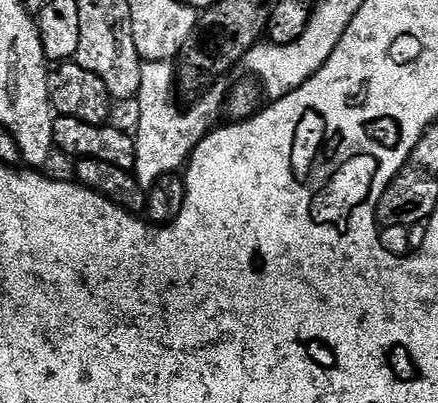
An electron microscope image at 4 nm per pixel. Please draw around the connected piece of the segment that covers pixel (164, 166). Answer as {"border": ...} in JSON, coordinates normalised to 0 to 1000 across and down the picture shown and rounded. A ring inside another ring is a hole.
{"border":[[[342,149],[324,156],[322,201],[308,241],[313,360],[308,362],[308,402],[301,414],[324,467],[338,471],[363,442],[397,434],[406,422],[425,414],[441,367],[475,328],[486,325],[498,305],[495,285],[509,278],[518,238],[516,231],[495,226],[479,223],[447,241],[434,268],[411,268],[404,261],[406,231],[400,226],[397,161],[381,149]],[[395,218],[400,231],[395,231]]]}

